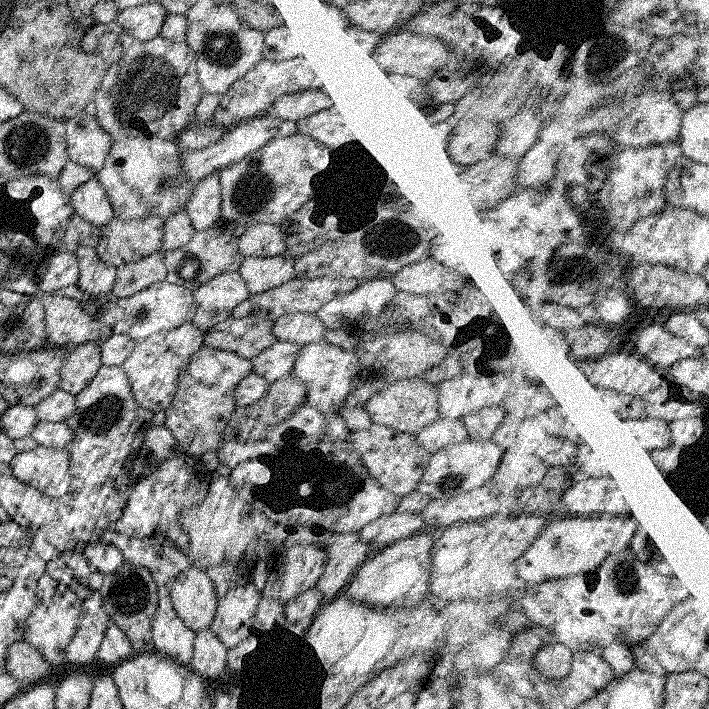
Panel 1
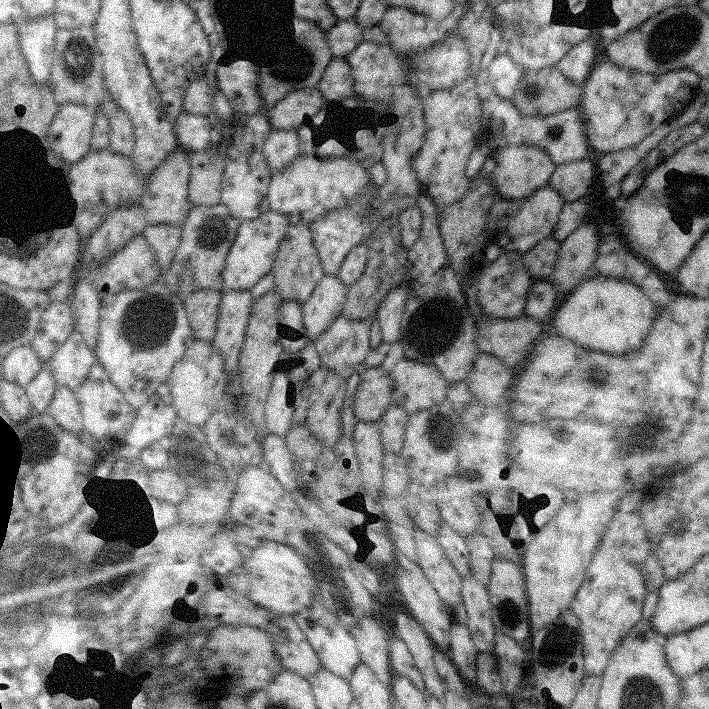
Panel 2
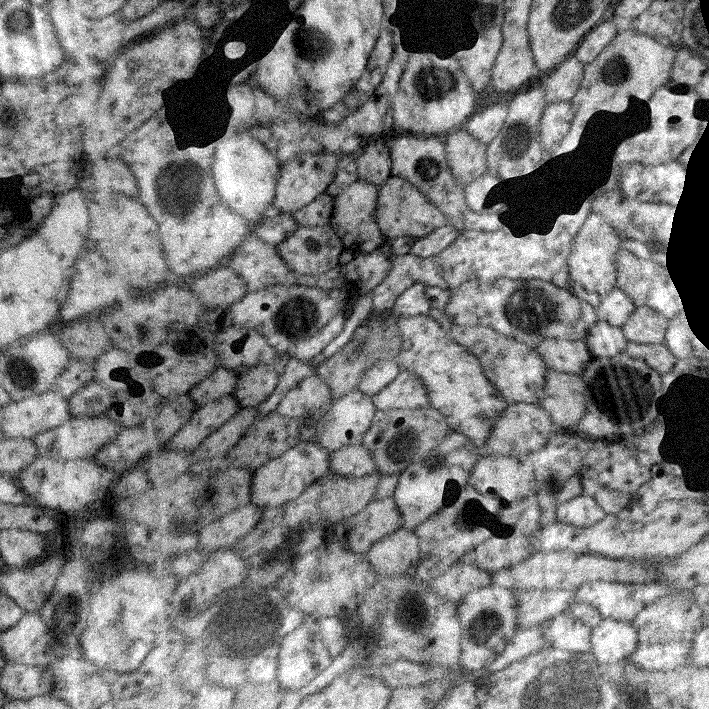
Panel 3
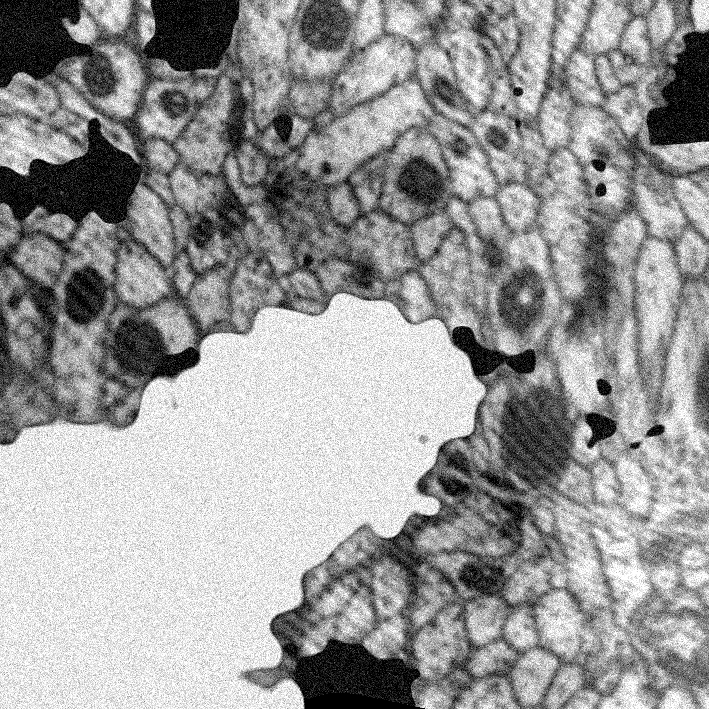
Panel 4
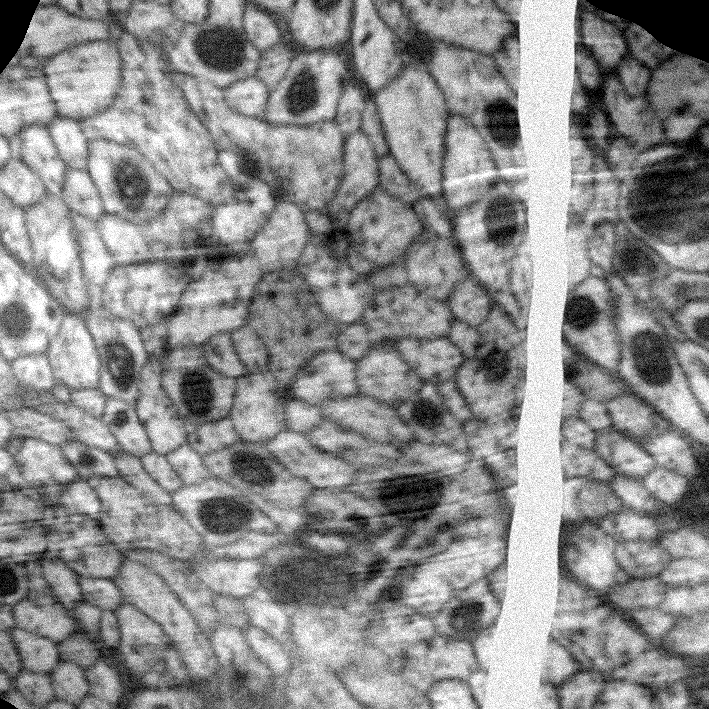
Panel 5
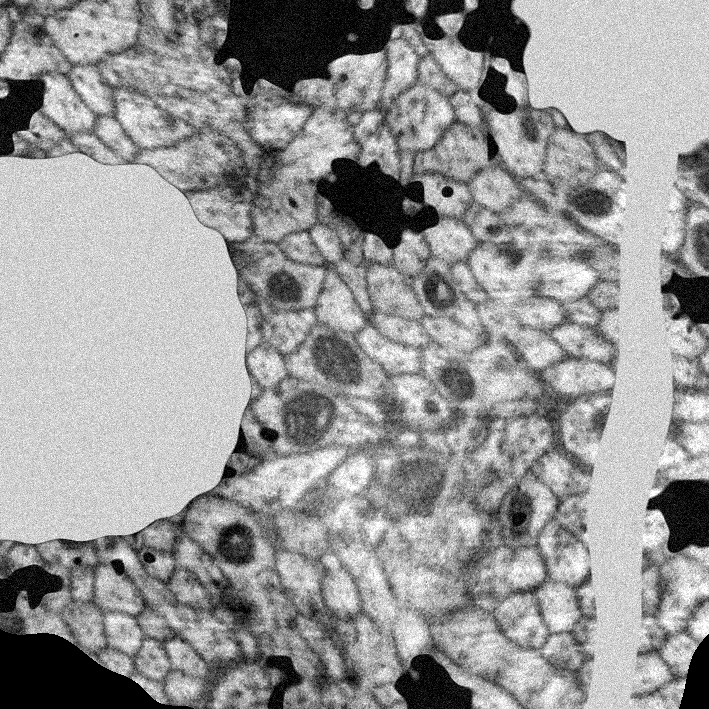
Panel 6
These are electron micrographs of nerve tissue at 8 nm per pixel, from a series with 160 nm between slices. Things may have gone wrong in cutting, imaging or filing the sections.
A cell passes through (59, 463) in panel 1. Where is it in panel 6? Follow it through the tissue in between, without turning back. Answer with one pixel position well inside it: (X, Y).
(100, 26)

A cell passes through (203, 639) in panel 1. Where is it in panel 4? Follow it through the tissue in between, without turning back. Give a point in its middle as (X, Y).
(160, 156)

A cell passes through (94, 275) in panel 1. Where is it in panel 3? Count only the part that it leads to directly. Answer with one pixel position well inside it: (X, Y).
(582, 510)

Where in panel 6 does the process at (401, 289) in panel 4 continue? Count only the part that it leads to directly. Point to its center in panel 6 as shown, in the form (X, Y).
(397, 357)

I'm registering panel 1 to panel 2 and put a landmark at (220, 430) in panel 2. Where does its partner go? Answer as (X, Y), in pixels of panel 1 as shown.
(379, 233)

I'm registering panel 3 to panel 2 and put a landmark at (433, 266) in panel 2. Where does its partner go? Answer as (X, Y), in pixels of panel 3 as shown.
(359, 298)

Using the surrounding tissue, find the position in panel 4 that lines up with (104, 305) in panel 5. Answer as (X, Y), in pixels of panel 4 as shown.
(421, 49)

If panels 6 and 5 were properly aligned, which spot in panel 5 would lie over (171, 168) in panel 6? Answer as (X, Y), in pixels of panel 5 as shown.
(137, 243)

